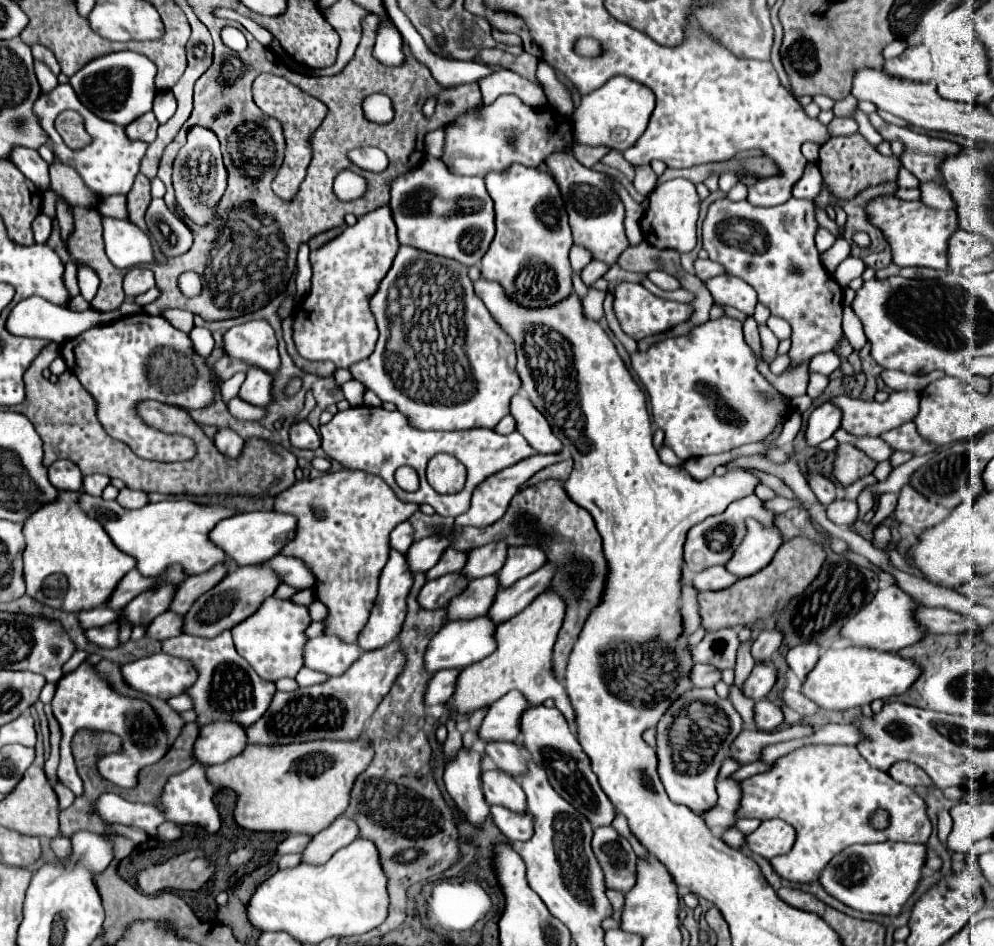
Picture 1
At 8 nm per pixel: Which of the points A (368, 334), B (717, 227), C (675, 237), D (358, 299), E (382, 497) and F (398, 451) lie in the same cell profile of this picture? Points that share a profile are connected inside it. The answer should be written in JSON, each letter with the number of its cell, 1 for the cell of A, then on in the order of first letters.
{"A":1,"B":2,"C":3,"D":1,"E":4,"F":5}

